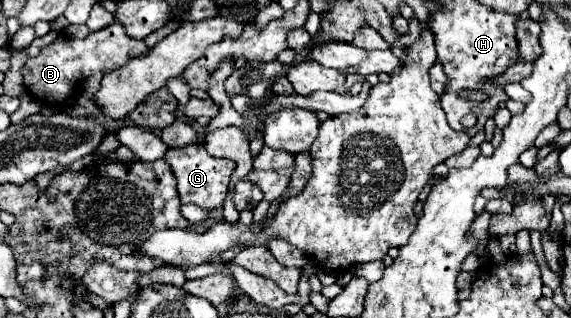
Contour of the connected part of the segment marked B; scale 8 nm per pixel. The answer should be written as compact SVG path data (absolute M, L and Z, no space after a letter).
M113 22L103 30L89 32L87 38L71 38L67 34L59 34L55 42L41 48L41 52L33 58L27 58L27 62L21 68L25 88L31 96L37 100L51 104L51 102L63 102L67 96L71 96L87 78L91 78L97 72L111 72L123 68L131 58L139 58L147 54L151 48L143 40L135 40L127 36L123 24Z

